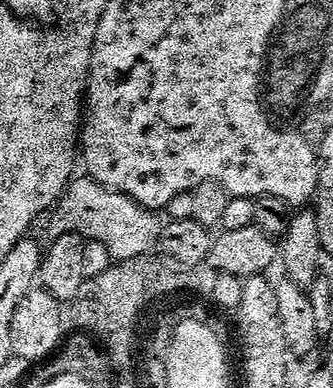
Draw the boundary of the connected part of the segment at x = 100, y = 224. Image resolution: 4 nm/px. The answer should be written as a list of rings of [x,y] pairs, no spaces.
[[[100,192],[102,193],[95,197],[91,207],[88,205],[72,205],[69,196],[64,195],[47,216],[50,236],[57,237],[77,233],[89,240],[100,241],[108,247],[111,257],[116,261],[127,261],[130,258],[147,256],[153,250],[151,249],[153,245],[155,248],[160,239],[159,229],[161,225],[157,218],[159,216],[153,212],[144,211],[141,212],[140,217],[130,217],[126,224],[121,225],[124,221],[123,217],[118,215],[122,211],[120,207],[121,198],[114,193]]]

